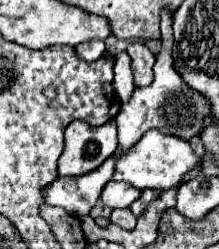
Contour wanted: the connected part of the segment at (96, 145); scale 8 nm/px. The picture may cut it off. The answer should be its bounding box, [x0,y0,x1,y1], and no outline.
[59,119,117,177]

